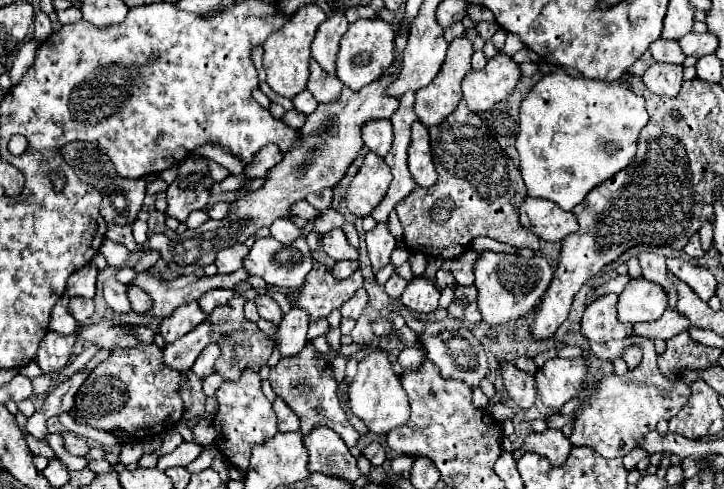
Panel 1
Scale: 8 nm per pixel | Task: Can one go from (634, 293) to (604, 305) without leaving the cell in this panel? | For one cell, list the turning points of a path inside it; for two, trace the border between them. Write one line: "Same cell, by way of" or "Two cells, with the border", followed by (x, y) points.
Two cells, with the border (618, 295), (617, 310), (619, 322), (631, 323), (634, 325)

